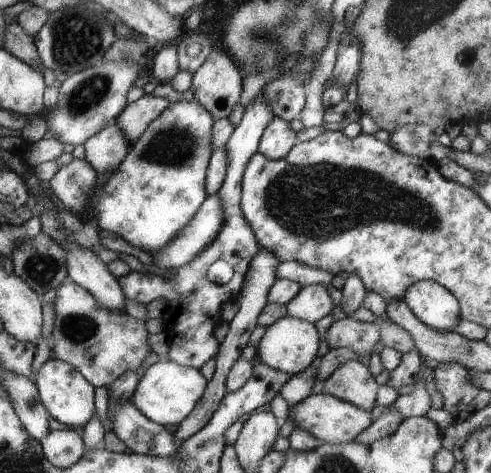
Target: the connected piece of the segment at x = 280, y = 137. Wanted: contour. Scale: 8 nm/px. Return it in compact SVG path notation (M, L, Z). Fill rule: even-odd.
M277 116L267 121L257 146L257 152L261 153L265 159L271 159L271 161L283 159L297 142L289 122Z

